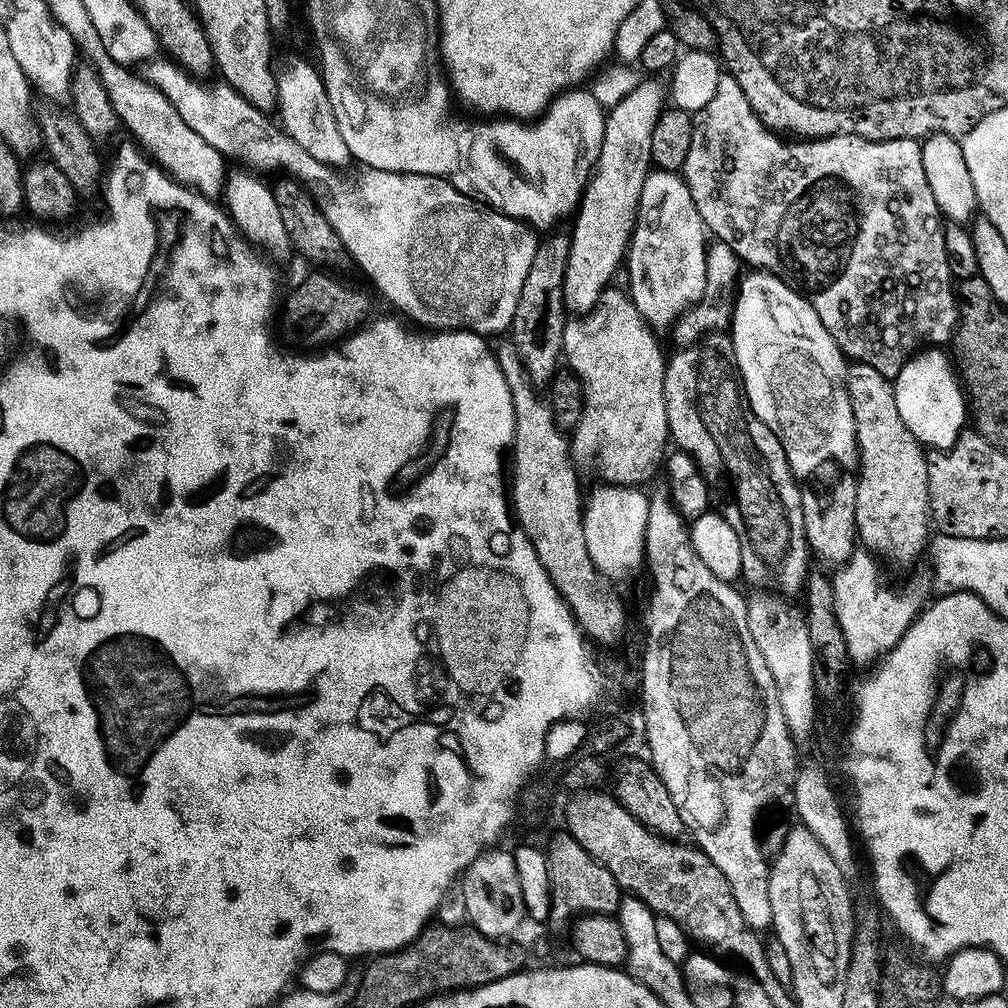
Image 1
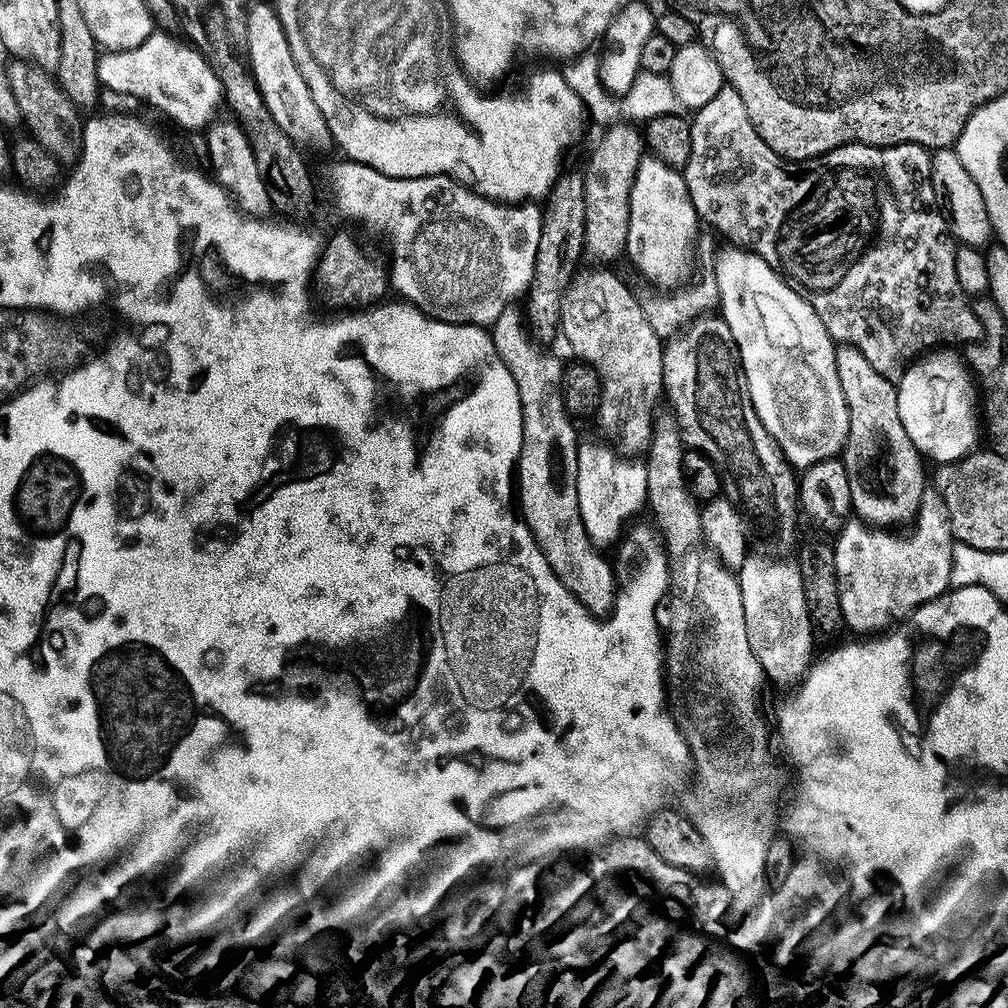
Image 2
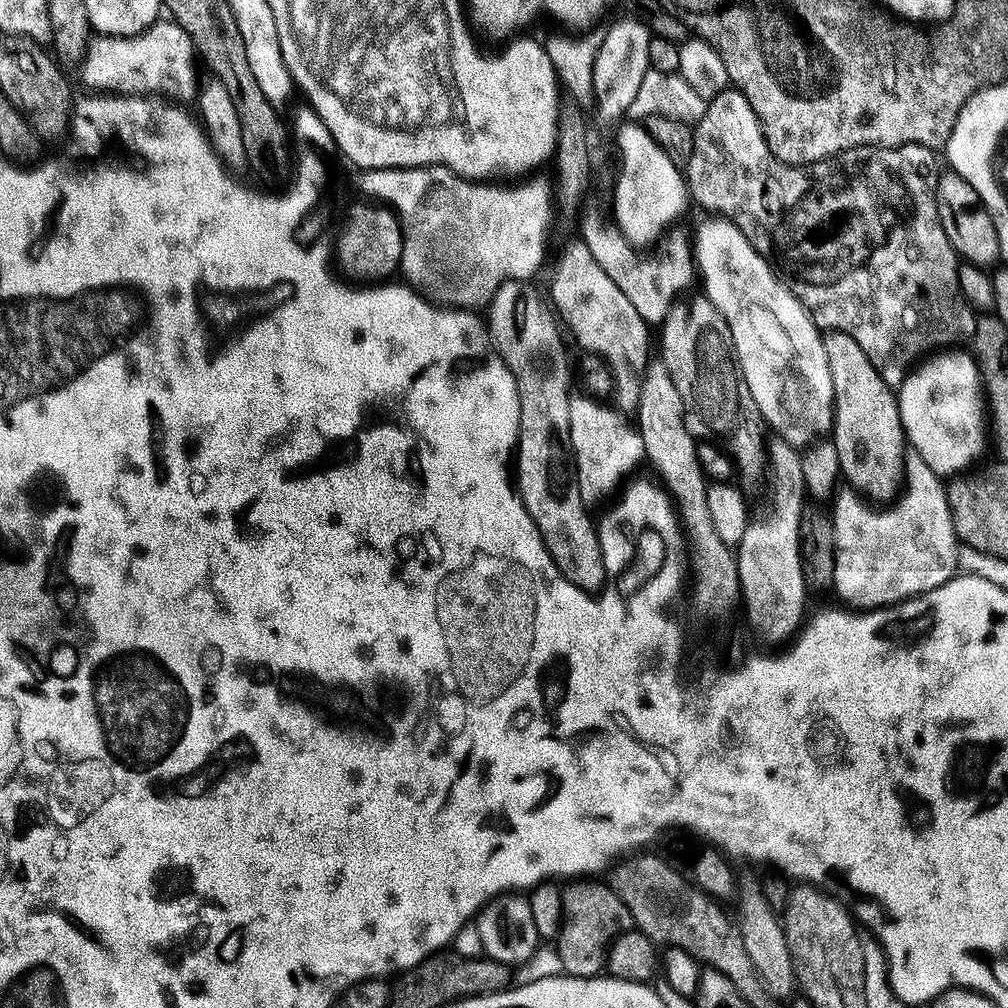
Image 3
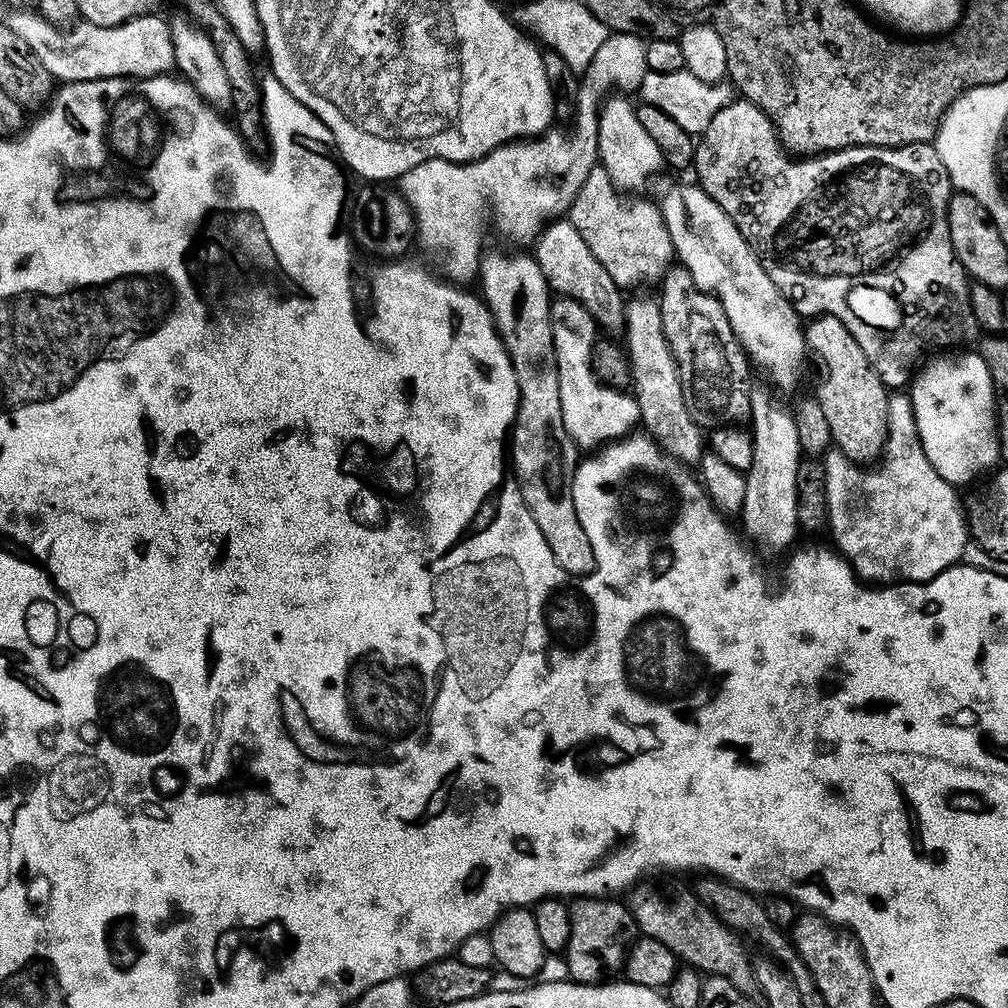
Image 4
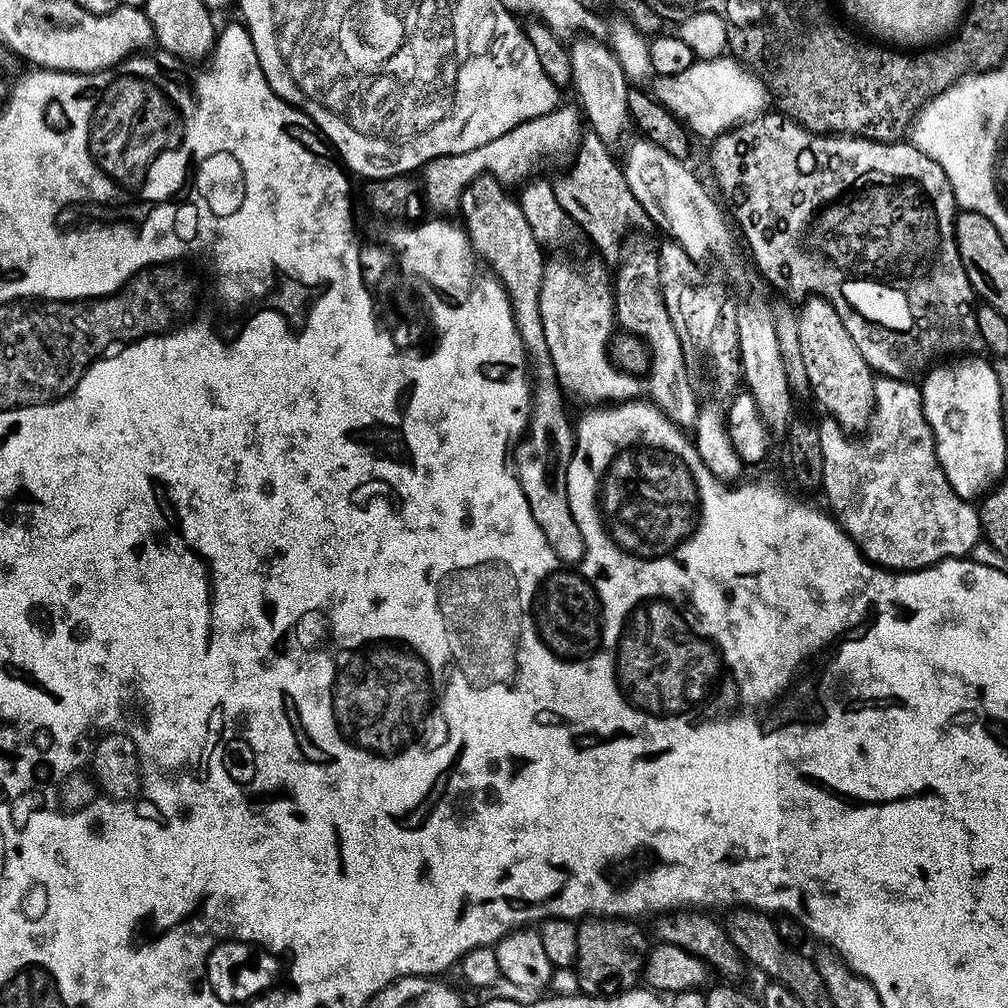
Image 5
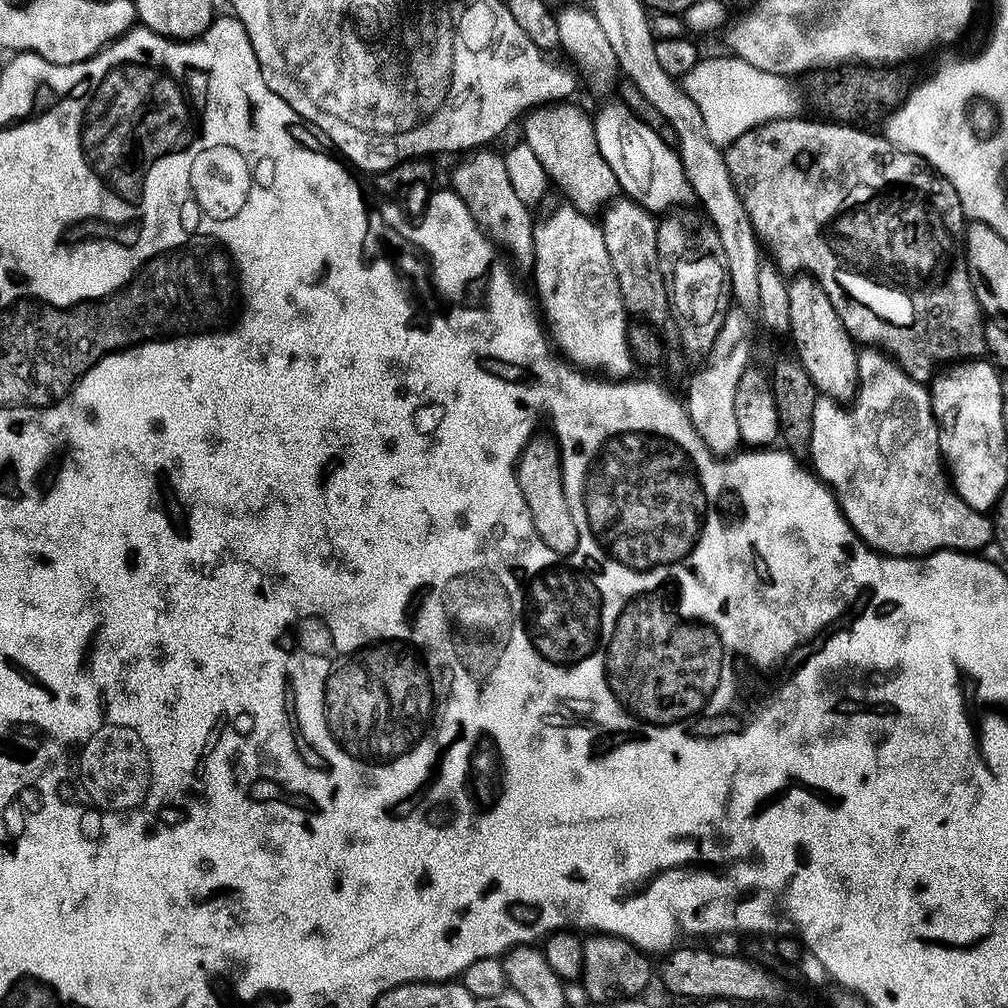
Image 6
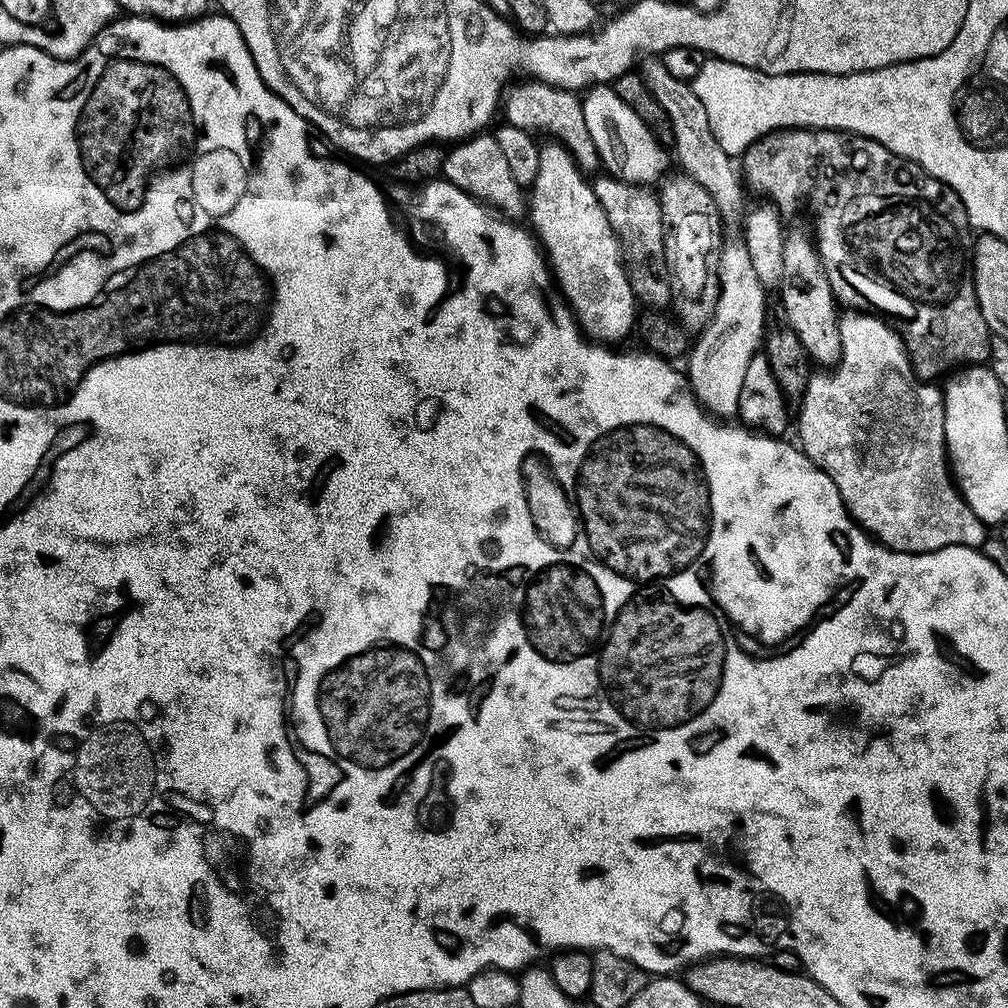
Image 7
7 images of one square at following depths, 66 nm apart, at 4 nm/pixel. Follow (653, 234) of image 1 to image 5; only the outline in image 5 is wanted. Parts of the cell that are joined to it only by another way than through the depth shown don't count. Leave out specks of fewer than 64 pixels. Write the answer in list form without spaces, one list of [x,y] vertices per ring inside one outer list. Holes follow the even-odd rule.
[[[584,34],[581,40],[571,41],[568,53],[572,67],[571,87],[576,88],[580,95],[578,101],[583,115],[590,123],[591,131],[597,132],[605,142],[613,142],[624,132],[624,127],[629,127],[628,93],[630,82],[624,77],[622,66],[618,58],[612,53],[611,47],[603,39],[593,38]]]

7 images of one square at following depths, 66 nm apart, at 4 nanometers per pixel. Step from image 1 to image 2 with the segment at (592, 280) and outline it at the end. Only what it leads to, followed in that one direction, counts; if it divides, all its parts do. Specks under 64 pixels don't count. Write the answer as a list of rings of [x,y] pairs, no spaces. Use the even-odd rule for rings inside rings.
[[[619,122],[605,127],[604,137],[596,144],[584,173],[586,194],[586,218],[584,219],[584,252],[592,255],[596,262],[608,262],[621,255],[628,229],[628,195],[634,182],[646,145],[642,132],[635,123]]]

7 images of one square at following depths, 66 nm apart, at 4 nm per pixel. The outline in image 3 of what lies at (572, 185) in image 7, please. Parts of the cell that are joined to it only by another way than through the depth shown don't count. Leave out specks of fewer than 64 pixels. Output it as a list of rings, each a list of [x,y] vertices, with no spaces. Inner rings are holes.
[[[587,394],[573,395],[568,401],[570,406],[570,442],[573,445],[572,458],[576,468],[576,481],[579,494],[585,505],[604,499],[619,482],[622,475],[630,471],[644,455],[644,443],[639,429],[627,420],[615,407],[601,402]]]

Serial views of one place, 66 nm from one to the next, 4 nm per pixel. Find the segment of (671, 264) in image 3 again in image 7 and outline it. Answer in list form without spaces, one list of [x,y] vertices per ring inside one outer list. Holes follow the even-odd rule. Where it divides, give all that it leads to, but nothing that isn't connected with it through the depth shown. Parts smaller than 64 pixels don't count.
[[[528,78],[523,82],[525,84],[513,83],[507,89],[502,100],[503,119],[533,134],[549,132],[552,135],[549,137],[563,144],[564,149],[575,158],[576,164],[585,173],[592,174],[595,168],[599,169],[600,155],[594,146],[594,141],[590,139],[590,130],[586,127],[586,114],[581,97],[575,91],[554,88],[551,84],[540,83],[539,80]]]

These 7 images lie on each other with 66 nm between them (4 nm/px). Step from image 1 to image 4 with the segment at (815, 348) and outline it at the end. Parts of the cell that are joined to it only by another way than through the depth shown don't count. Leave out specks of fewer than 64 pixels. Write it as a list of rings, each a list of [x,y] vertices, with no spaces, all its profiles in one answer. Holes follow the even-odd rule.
[[[695,182],[674,185],[665,194],[664,201],[659,201],[658,207],[664,215],[666,230],[670,230],[675,259],[690,274],[690,278],[694,278],[696,285],[704,292],[711,292],[722,310],[726,310],[726,318],[749,357],[753,361],[761,360],[768,367],[773,382],[782,391],[790,391],[800,380],[800,371],[804,368],[804,356],[806,357],[802,317],[778,290],[778,286],[770,282],[766,270],[762,270],[762,262],[756,257],[746,238],[742,238],[738,226],[734,226],[726,210],[722,210],[722,206],[718,206],[718,202],[714,202],[714,198],[710,198],[710,194],[703,192]]]

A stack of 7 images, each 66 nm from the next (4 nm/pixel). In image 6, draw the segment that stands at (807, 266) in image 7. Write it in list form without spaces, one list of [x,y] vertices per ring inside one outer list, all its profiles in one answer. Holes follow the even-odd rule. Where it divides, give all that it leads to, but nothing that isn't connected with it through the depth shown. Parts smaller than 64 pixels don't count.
[[[796,274],[788,284],[790,294],[790,339],[796,349],[794,355],[802,362],[806,374],[814,382],[817,393],[826,395],[831,400],[851,401],[856,394],[858,368],[856,357],[857,345],[852,335],[846,330],[842,318],[834,310],[826,290],[813,276]],[[856,347],[856,348],[855,348]]]

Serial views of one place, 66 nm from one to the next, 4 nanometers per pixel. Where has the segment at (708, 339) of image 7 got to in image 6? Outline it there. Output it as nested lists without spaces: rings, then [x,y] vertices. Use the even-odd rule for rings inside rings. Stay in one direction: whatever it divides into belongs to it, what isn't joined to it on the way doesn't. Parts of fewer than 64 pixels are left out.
[[[729,311],[718,338],[703,357],[701,364],[704,365],[688,380],[686,407],[690,422],[704,445],[721,458],[731,457],[741,447],[738,422],[734,419],[734,394],[738,390],[738,378],[742,378],[750,366],[748,355],[752,352],[752,344],[748,335],[751,332],[752,324],[746,313]]]

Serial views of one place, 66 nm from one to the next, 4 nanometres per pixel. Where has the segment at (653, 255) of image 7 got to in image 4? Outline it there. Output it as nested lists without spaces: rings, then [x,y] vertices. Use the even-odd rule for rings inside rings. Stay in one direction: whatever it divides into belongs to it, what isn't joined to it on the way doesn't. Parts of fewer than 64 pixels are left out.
[[[655,295],[636,296],[625,303],[622,335],[628,360],[632,363],[630,388],[638,402],[640,424],[646,429],[647,435],[675,460],[689,466],[699,465],[700,458],[706,451],[706,436],[700,425],[694,422],[694,418],[690,418],[690,410],[682,390],[682,378],[670,350],[670,342],[666,340],[660,301]]]

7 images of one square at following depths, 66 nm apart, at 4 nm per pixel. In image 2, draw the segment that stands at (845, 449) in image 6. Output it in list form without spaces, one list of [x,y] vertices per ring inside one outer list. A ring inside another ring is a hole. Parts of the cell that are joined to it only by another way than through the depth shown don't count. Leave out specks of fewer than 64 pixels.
[[[925,491],[916,511],[914,523],[904,531],[908,530],[909,532],[904,532],[899,536],[896,533],[899,531],[865,524],[859,518],[848,518],[835,533],[834,570],[838,582],[838,602],[842,606],[844,624],[856,631],[853,633],[868,634],[873,630],[887,629],[893,622],[899,621],[908,613],[913,612],[920,604],[949,591],[952,584],[952,545],[954,541],[952,531],[948,528],[948,511],[935,491]]]

